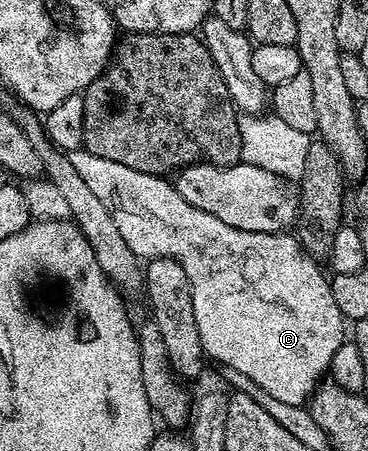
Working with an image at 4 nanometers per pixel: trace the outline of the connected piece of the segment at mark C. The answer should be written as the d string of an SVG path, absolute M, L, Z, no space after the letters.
M84 147L66 153L66 156L69 162L73 164L73 170L77 170L77 174L81 174L85 186L89 186L89 190L93 190L97 202L102 202L109 210L113 222L117 222L117 230L120 232L121 238L125 238L125 243L129 246L129 250L133 250L135 256L147 260L170 258L179 263L185 270L193 294L193 318L197 318L197 334L201 334L201 346L204 353L210 359L212 356L219 363L219 366L241 370L241 374L253 378L253 382L257 382L257 386L261 386L261 390L265 390L265 394L273 394L273 398L278 398L281 402L289 402L289 406L306 405L320 377L330 369L333 354L337 354L339 344L345 340L345 335L343 335L345 321L341 310L337 310L337 301L333 299L333 290L328 273L326 271L323 273L319 269L319 264L315 261L318 259L308 252L296 237L294 240L291 234L287 232L237 230L237 226L229 226L229 222L221 222L221 218L217 218L205 210L197 210L193 206L189 206L189 202L185 202L185 198L181 198L181 194L175 189L174 183L166 175L133 170L133 166L121 166L121 162L113 162L109 158L97 158L97 154L89 154Z

